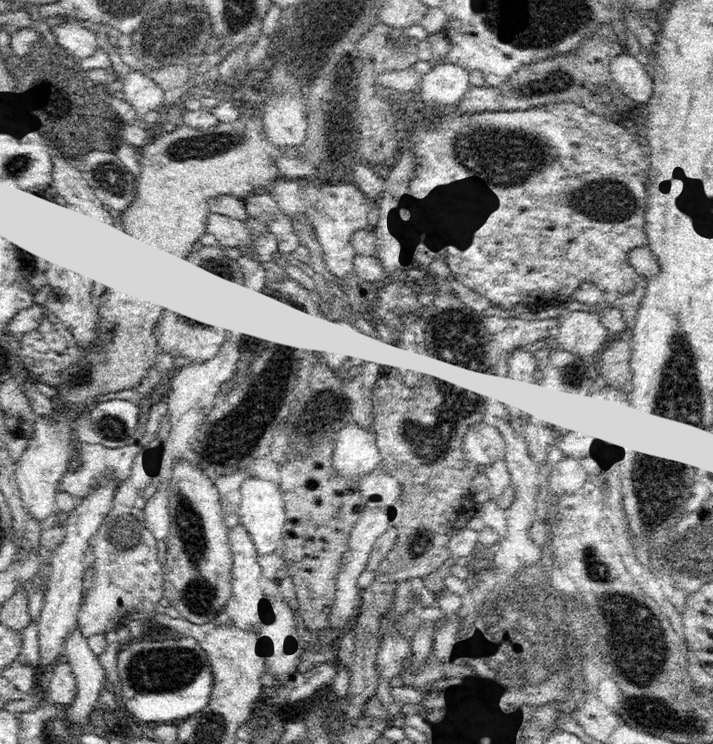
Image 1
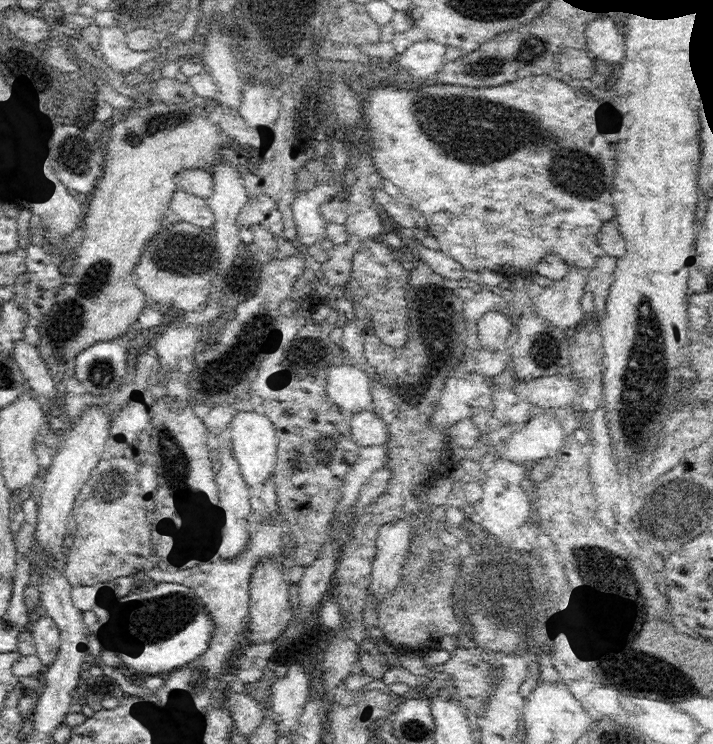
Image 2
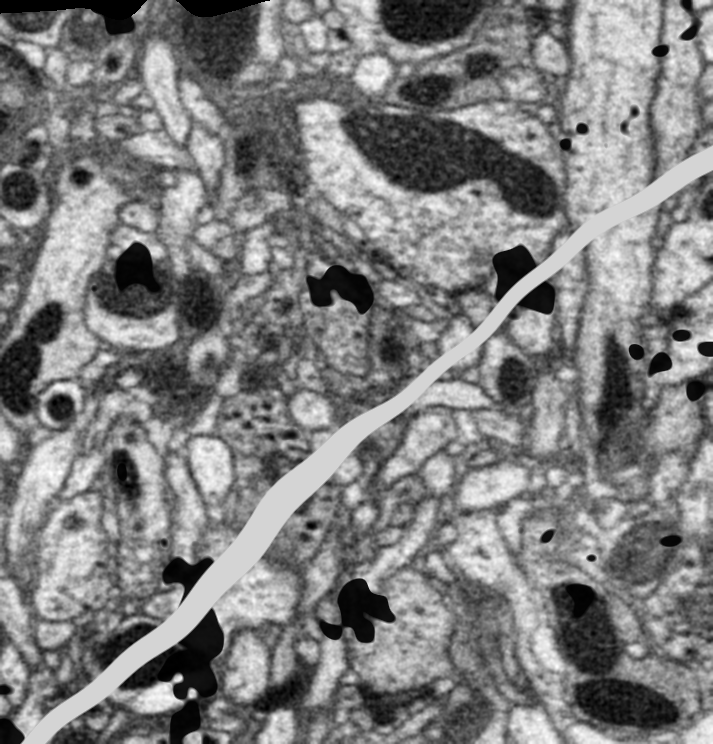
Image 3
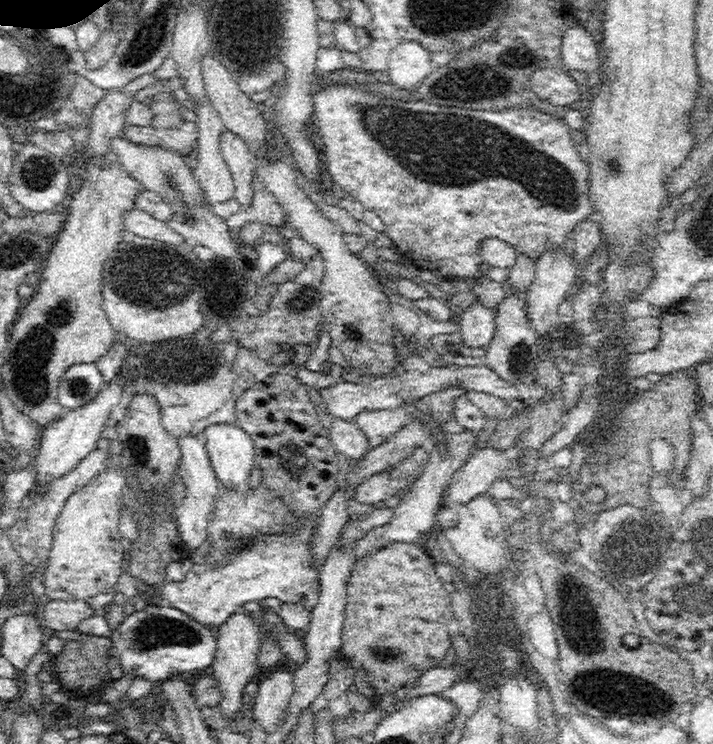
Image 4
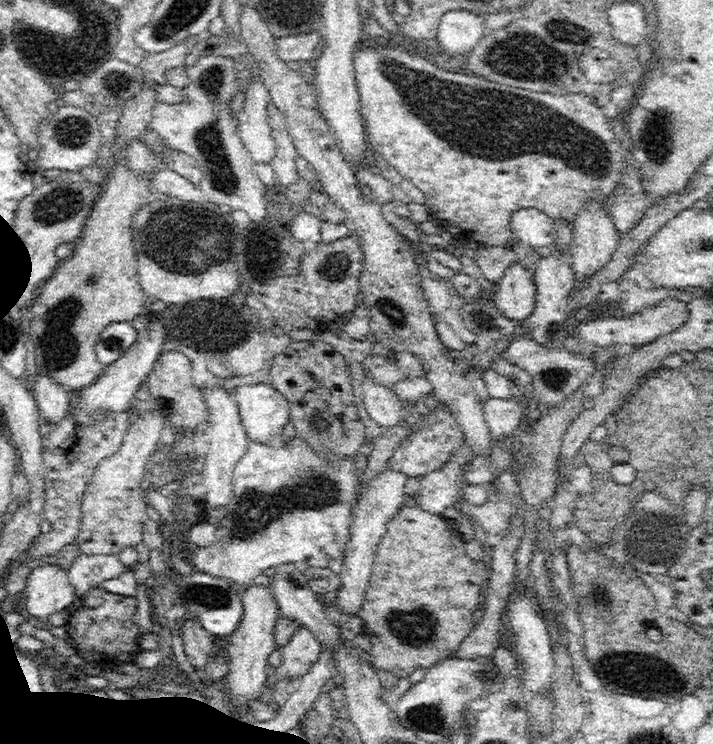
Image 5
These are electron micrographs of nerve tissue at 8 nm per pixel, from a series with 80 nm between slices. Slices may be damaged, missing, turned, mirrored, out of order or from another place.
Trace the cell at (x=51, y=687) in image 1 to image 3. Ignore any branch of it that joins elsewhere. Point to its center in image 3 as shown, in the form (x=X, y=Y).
(x=12, y=668)

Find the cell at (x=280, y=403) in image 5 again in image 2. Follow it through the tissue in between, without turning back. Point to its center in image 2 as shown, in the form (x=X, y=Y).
(x=254, y=443)

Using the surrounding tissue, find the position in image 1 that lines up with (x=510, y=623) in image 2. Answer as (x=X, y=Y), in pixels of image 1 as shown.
(x=528, y=666)

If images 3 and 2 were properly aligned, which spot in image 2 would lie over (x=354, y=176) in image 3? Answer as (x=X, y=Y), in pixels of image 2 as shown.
(x=408, y=151)

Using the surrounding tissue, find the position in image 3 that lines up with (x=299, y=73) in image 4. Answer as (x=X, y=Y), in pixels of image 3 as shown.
(x=268, y=74)

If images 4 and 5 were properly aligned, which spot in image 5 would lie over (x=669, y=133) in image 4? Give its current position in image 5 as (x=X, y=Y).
(x=710, y=115)

